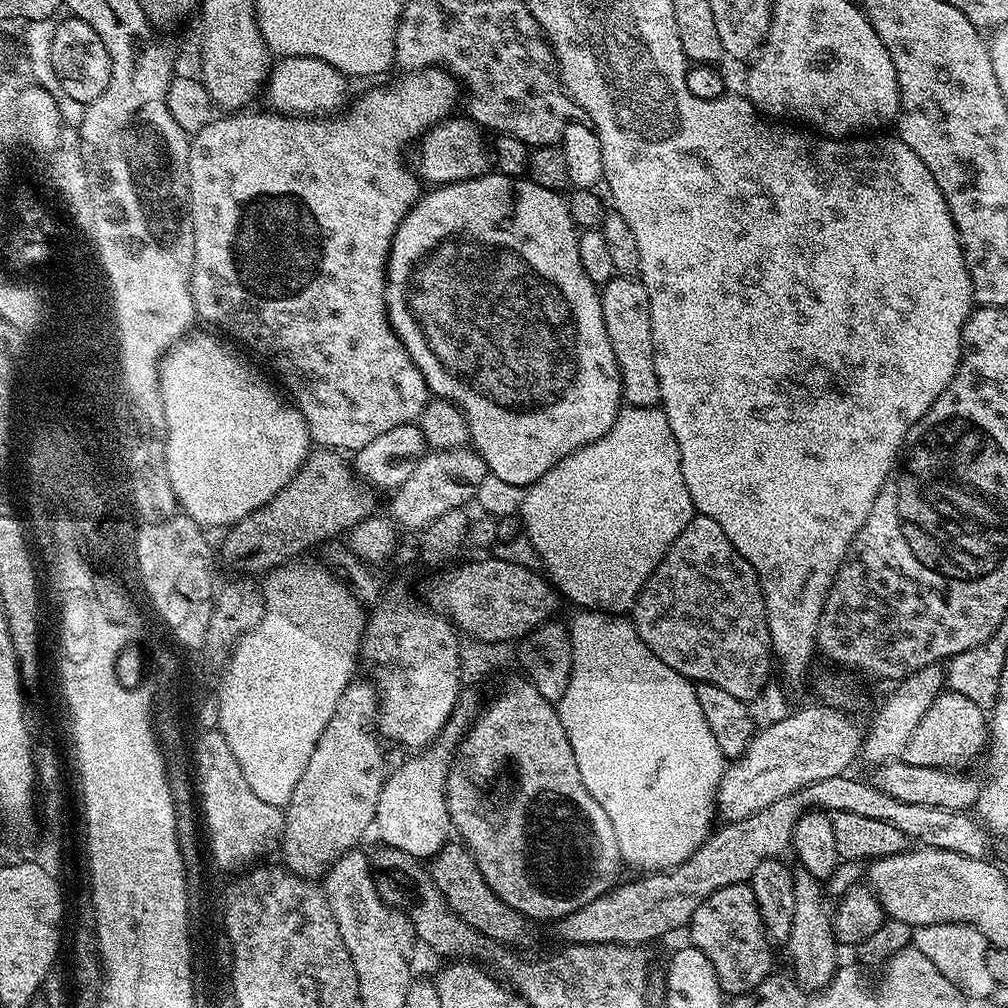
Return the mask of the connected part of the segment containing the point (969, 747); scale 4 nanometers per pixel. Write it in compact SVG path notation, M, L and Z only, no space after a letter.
M951 690L941 692L934 702L930 702L930 708L926 714L922 714L922 720L914 729L914 734L910 734L910 742L906 742L903 760L914 766L926 766L927 768L946 768L949 770L967 769L967 764L975 758L976 755L985 751L986 745L990 739L990 720L986 715L985 709L979 704L975 704L966 694L958 694Z

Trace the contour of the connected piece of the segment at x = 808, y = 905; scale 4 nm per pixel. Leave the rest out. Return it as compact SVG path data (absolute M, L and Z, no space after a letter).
M793 871L794 878L794 918L786 941L788 956L792 959L791 971L794 978L805 990L821 990L832 980L838 969L836 948L838 941L832 928L832 918L829 909L824 909L825 893L821 881L815 880L808 872Z

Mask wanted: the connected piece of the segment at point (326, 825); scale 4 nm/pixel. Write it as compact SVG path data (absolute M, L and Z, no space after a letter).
M367 679L359 680L338 698L338 706L282 812L283 867L305 880L323 877L339 856L355 849L367 832L369 835L376 819L378 794L386 775L384 756L371 728L378 720L378 693Z

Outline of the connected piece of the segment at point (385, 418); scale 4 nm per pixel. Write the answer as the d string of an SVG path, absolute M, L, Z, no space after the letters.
M417 68L405 71L401 76L404 76L401 80L392 80L389 84L380 84L377 88L366 89L356 101L353 102L352 100L339 114L332 114L327 118L317 118L315 115L283 115L273 110L265 110L266 112L244 110L239 114L221 115L221 120L220 117L213 118L209 124L202 126L202 130L198 130L188 142L188 213L192 219L192 233L194 234L194 262L190 274L190 294L196 307L196 315L201 321L205 320L206 323L213 324L214 327L221 328L224 332L229 332L238 343L245 344L258 359L265 360L272 367L273 374L284 383L285 389L283 388L283 391L290 397L291 403L295 404L296 409L302 414L302 418L308 427L309 441L320 448L330 448L341 454L355 454L358 450L362 450L362 446L374 442L374 438L378 438L378 434L386 434L386 430L394 430L394 426L413 423L430 399L428 387L418 370L418 366L414 366L414 362L408 357L403 342L393 332L391 324L386 319L384 285L388 267L388 251L392 245L394 234L398 230L402 218L413 208L422 195L422 181L409 165L408 168L404 165L404 151L407 150L408 143L410 143L410 148L413 142L419 141L420 137L425 132L429 132L435 124L442 123L443 120L449 119L455 113L452 111L456 108L456 99L461 99L462 88L456 77L444 71L443 68Z

